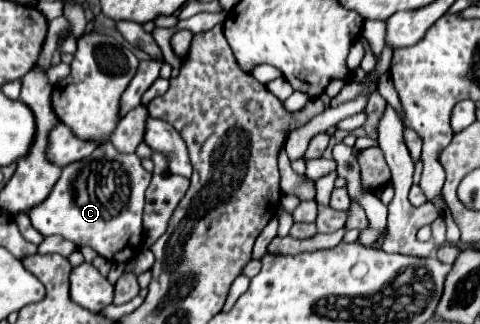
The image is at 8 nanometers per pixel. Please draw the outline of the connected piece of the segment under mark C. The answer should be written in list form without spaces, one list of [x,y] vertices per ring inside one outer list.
[[[110,142],[100,144],[86,160],[78,160],[62,168],[62,176],[54,184],[50,196],[34,206],[28,212],[32,226],[42,236],[60,234],[66,240],[74,242],[78,248],[90,246],[98,252],[98,256],[110,262],[128,262],[142,246],[142,208],[144,208],[144,192],[150,184],[150,172],[146,172],[136,154],[118,152]]]

